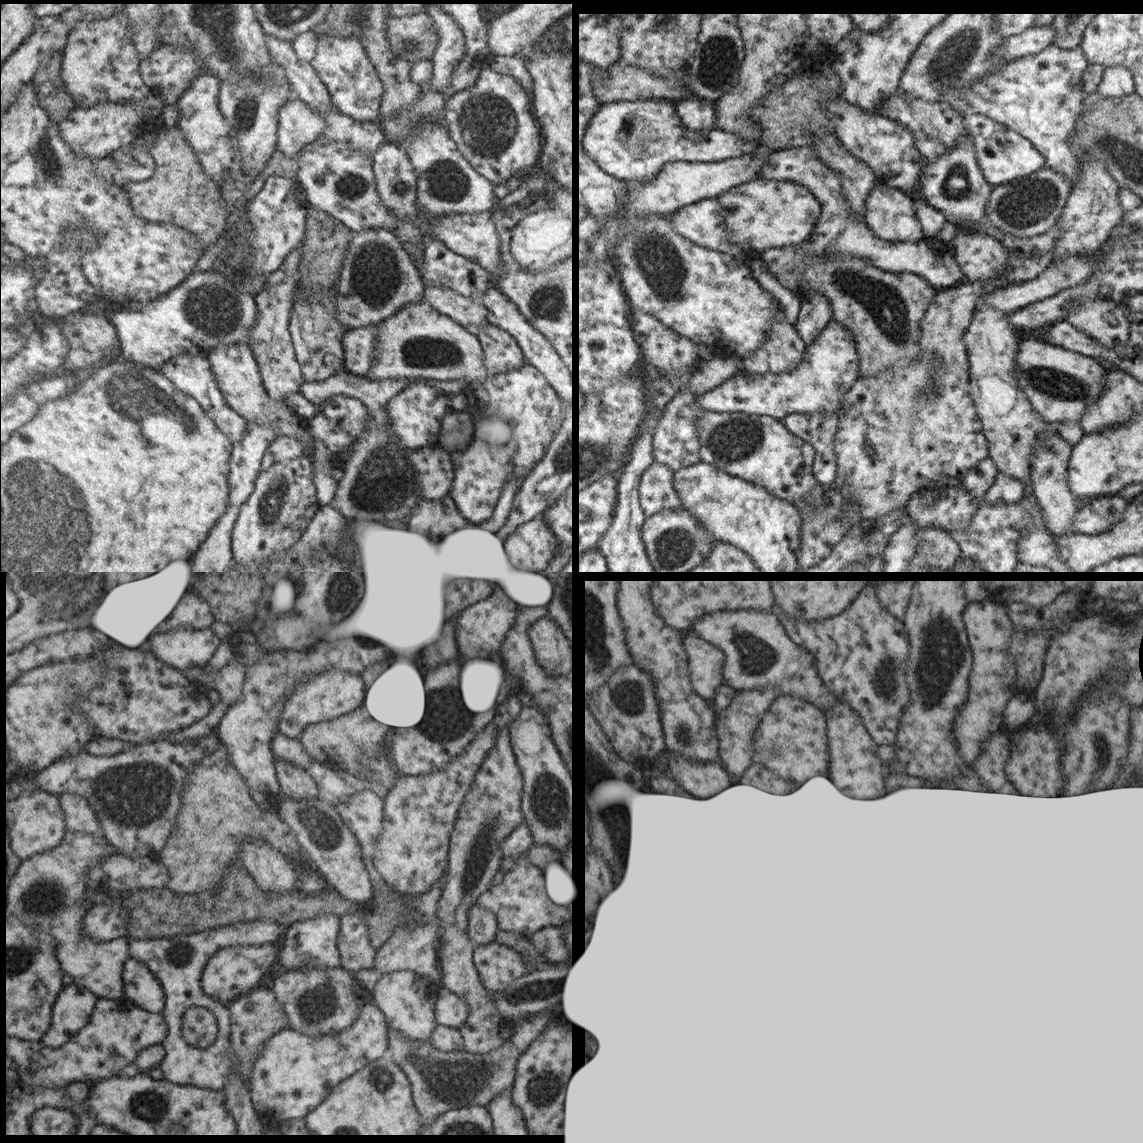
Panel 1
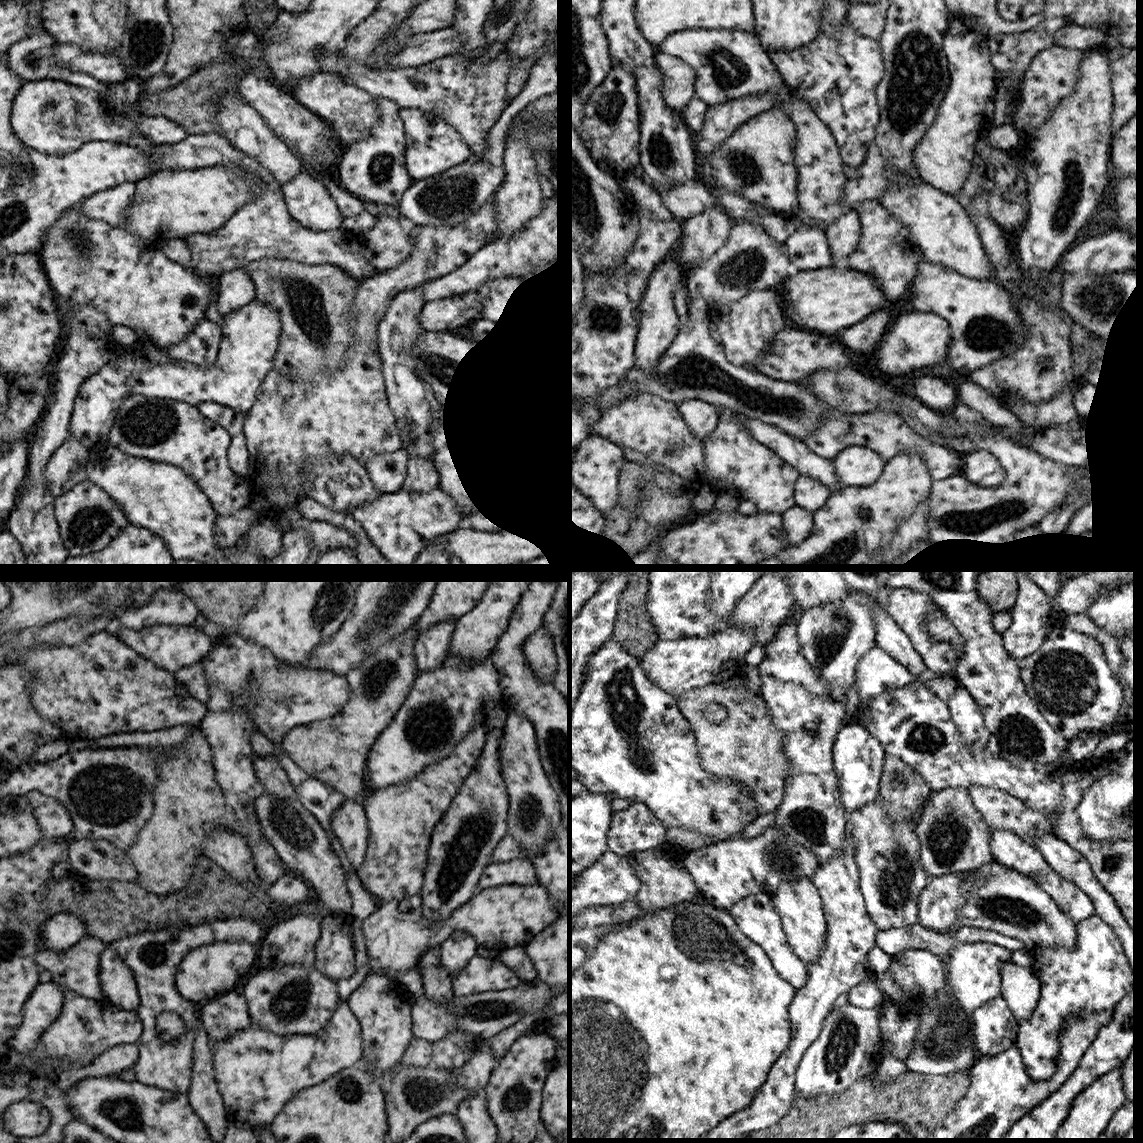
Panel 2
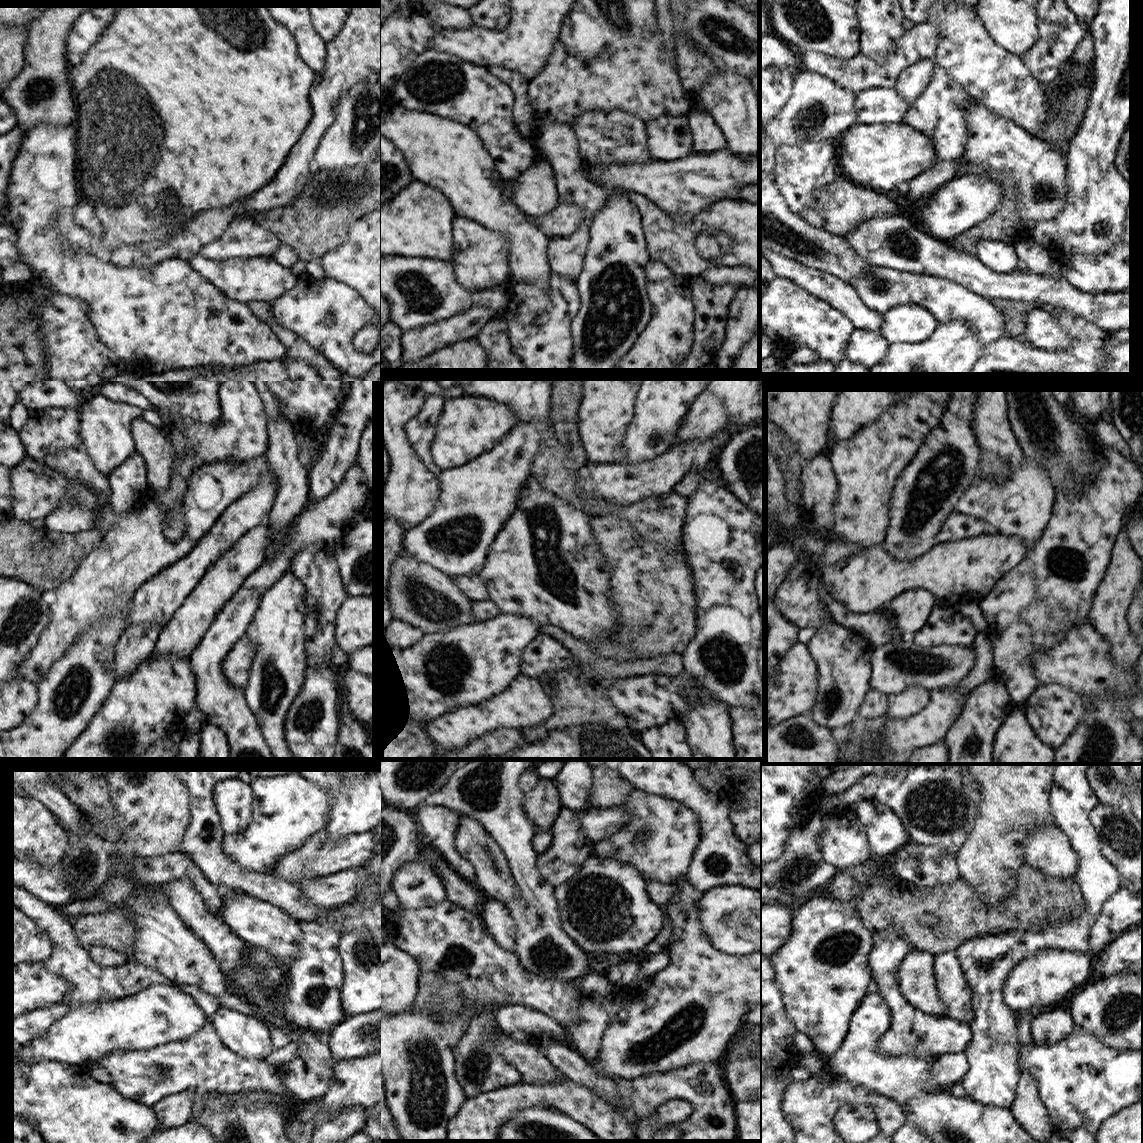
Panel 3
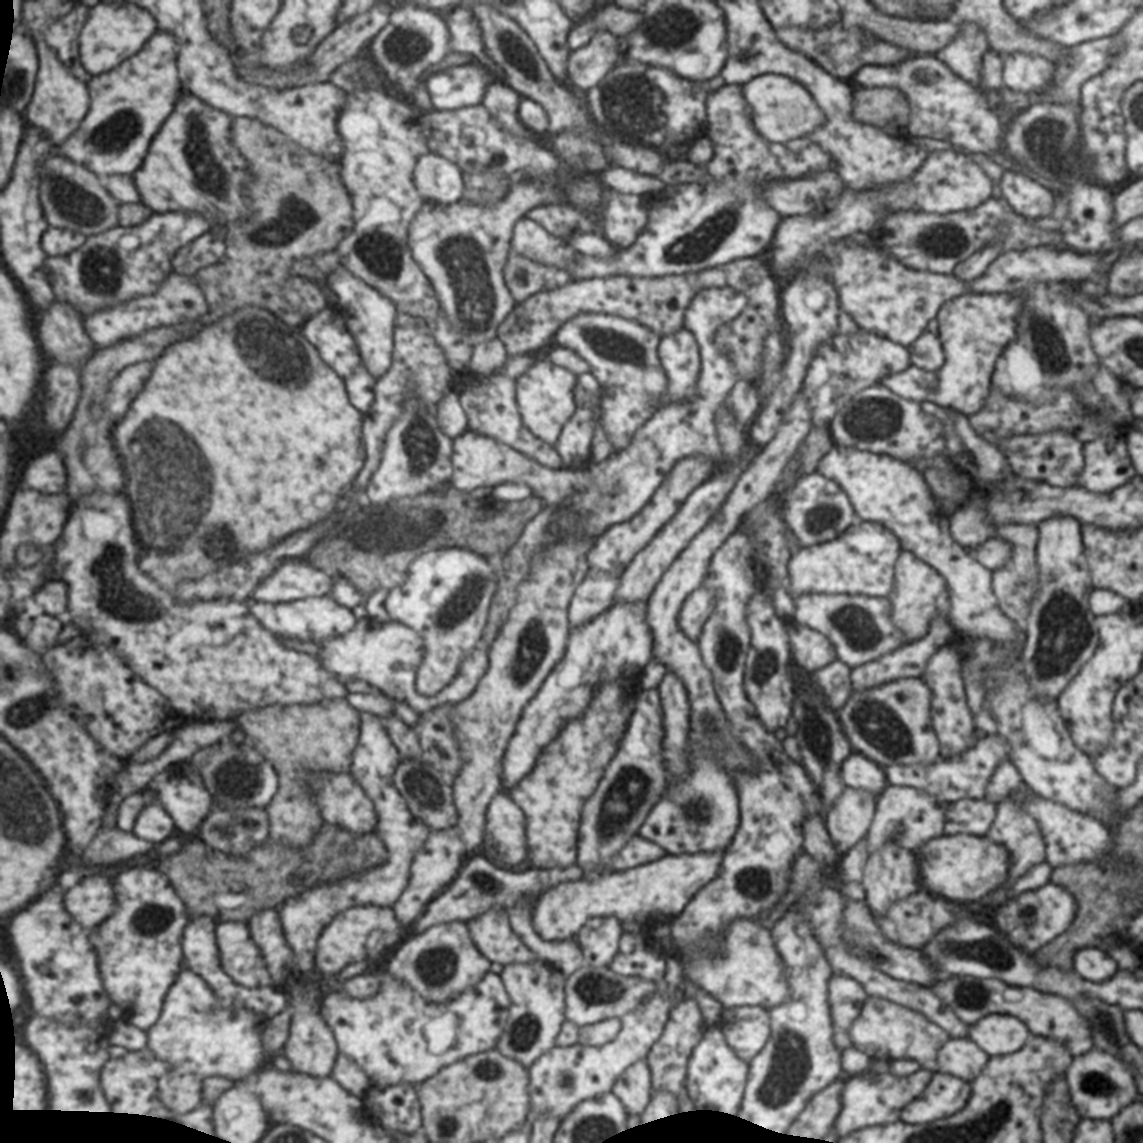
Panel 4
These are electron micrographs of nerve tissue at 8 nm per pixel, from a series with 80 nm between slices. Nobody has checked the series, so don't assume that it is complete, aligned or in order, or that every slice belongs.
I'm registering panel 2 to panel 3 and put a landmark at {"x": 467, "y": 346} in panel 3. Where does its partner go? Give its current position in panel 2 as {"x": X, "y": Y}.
{"x": 773, "y": 116}

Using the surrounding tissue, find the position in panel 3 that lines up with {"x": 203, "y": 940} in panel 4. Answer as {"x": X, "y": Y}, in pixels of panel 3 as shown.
{"x": 892, "y": 968}

